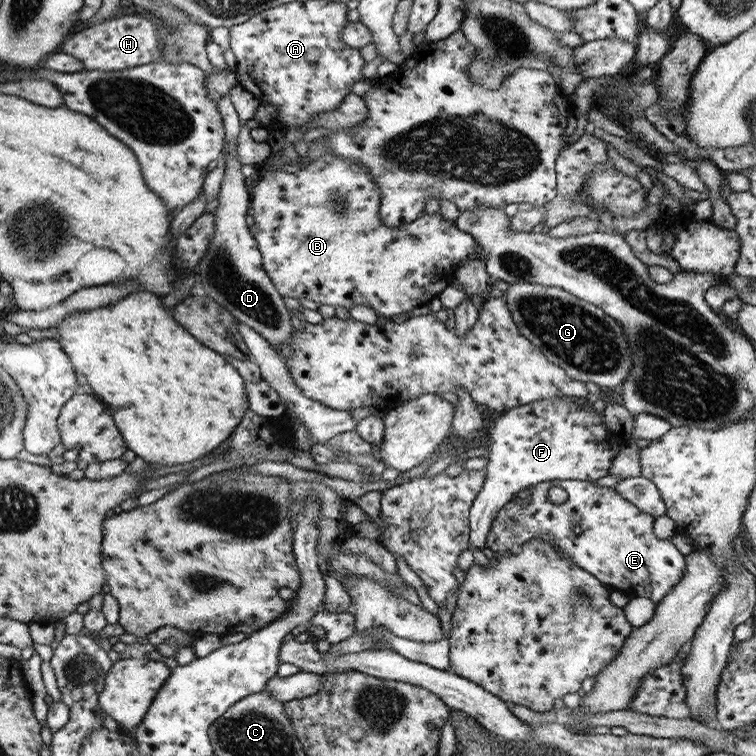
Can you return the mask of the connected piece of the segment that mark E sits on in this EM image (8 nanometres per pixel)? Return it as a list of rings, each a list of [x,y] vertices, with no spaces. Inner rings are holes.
[[[539,481],[530,488],[530,491],[528,492],[528,503],[522,505],[517,498],[513,498],[509,502],[504,503],[504,505],[497,511],[497,515],[491,524],[489,534],[487,534],[487,540],[485,540],[485,547],[487,547],[490,551],[503,553],[503,551],[518,549],[525,542],[529,542],[529,540],[543,540],[543,542],[549,542],[549,544],[551,544],[551,546],[559,552],[559,556],[561,556],[561,558],[565,558],[565,560],[575,563],[575,566],[578,566],[580,569],[586,570],[589,574],[593,575],[593,578],[597,578],[601,584],[608,587],[608,589],[622,591],[629,598],[642,597],[652,600],[655,604],[657,604],[661,598],[665,597],[665,594],[667,594],[669,590],[673,589],[673,586],[677,585],[677,582],[679,582],[679,579],[681,579],[683,574],[685,562],[683,560],[683,554],[677,551],[677,548],[671,544],[670,540],[658,540],[654,536],[652,530],[653,522],[654,518],[651,517],[650,514],[645,514],[643,511],[640,511],[639,507],[636,507],[627,499],[624,499],[613,487],[602,487],[592,481]],[[549,486],[560,486],[568,494],[568,498],[560,504],[551,503],[547,499],[547,490]],[[573,525],[577,525],[577,527],[579,527],[577,532],[572,530],[571,527],[573,527]]]

